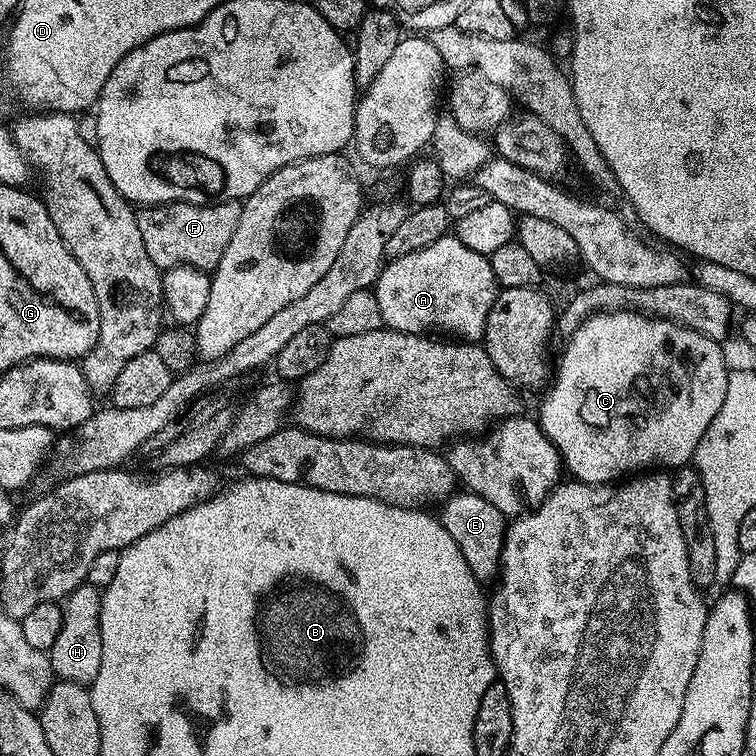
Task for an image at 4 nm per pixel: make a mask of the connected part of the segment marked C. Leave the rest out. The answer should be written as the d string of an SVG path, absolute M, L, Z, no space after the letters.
M627 310L618 312L601 312L581 322L578 330L567 337L564 353L560 356L560 365L554 368L554 379L547 385L543 393L544 401L540 404L538 423L541 430L550 438L550 442L560 452L560 459L567 475L572 480L580 480L583 484L611 484L621 478L643 473L645 470L675 470L687 465L695 457L698 442L702 442L702 434L706 434L706 426L714 422L714 414L722 410L722 401L726 398L728 373L730 365L724 361L721 341L711 340L698 330L683 328L672 320L662 320Z

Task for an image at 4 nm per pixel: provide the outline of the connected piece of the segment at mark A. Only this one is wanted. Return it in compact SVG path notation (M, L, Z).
M449 234L430 246L422 246L422 250L414 250L414 254L388 260L380 270L374 291L387 327L417 334L457 332L457 337L465 341L480 342L498 285L491 259L470 250L470 246L462 246L455 234Z

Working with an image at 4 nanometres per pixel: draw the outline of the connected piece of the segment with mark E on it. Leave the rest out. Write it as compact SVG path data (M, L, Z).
M467 490L457 491L439 505L438 519L440 524L458 542L458 550L462 550L462 558L466 558L466 566L481 582L495 581L500 571L500 555L504 545L506 518L486 498Z

